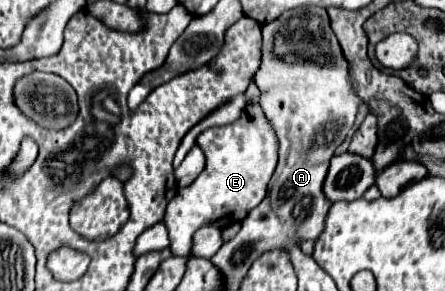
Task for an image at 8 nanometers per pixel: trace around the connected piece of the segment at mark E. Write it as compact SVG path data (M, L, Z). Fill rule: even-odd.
M259 104L246 107L238 122L200 134L198 146L206 156L206 168L188 188L180 188L166 208L164 224L174 256L190 256L192 236L200 226L212 224L216 228L228 228L244 220L246 214L264 200L278 162L278 140Z

